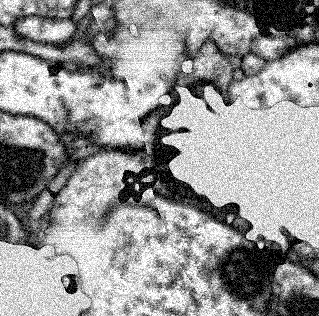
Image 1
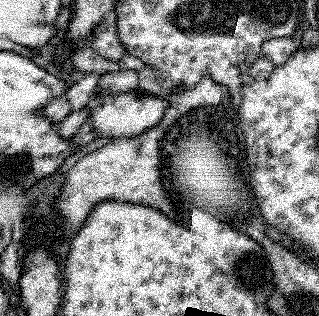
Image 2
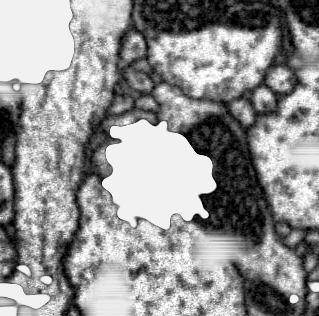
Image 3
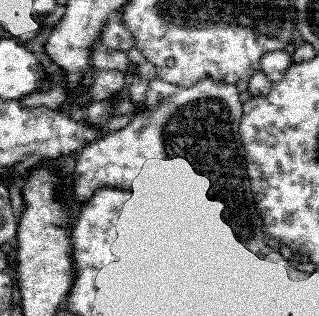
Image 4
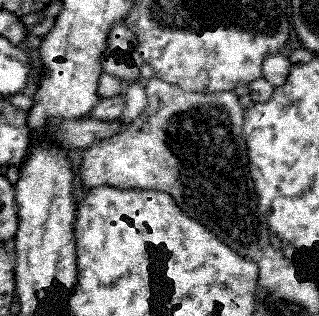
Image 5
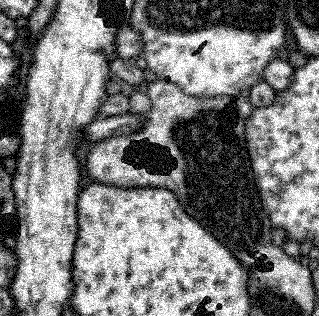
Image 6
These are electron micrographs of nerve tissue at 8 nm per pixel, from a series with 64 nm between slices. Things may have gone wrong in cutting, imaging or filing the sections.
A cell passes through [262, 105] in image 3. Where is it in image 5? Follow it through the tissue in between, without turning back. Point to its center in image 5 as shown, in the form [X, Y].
[261, 91]

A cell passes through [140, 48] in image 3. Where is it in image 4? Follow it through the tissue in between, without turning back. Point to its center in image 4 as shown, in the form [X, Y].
[114, 35]

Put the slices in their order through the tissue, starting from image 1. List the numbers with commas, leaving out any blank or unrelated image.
1, 2, 4, 5, 6, 3

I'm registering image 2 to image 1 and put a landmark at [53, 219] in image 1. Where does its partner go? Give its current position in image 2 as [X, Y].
[45, 218]

